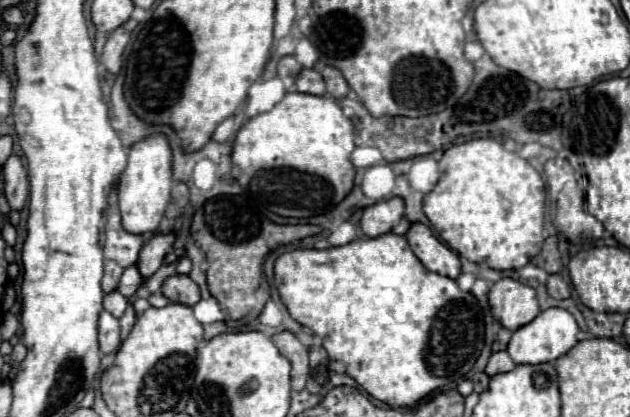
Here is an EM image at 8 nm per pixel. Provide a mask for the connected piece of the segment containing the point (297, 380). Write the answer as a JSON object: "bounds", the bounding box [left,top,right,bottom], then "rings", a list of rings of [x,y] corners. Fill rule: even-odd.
{"bounds":[273,332,309,390],"rings":[[[279,332],[273,336],[279,352],[291,362],[291,388],[303,390],[309,376],[309,350],[297,340],[293,332]]]}

